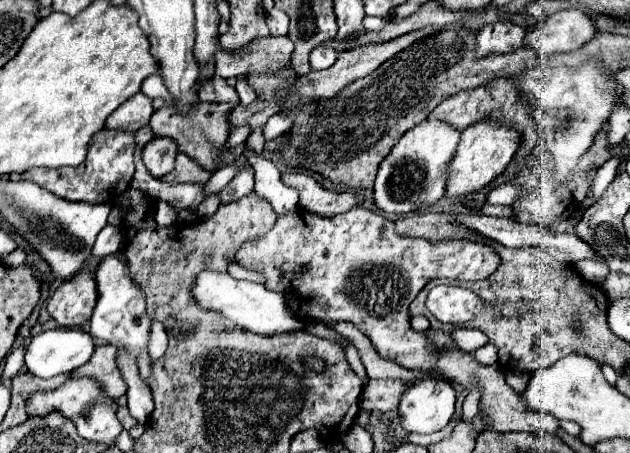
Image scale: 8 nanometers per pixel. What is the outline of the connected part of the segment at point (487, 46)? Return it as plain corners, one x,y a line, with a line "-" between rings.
508,20
490,24
488,28
482,28
476,36
476,56
486,56
492,52
506,54
524,48
524,36
526,30

